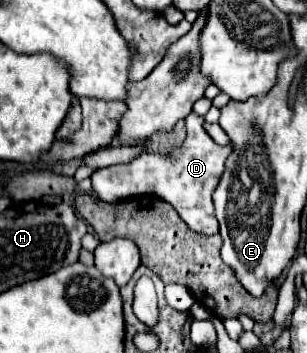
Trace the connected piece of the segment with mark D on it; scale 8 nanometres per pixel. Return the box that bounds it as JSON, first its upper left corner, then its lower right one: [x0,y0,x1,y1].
[90,111,230,235]

